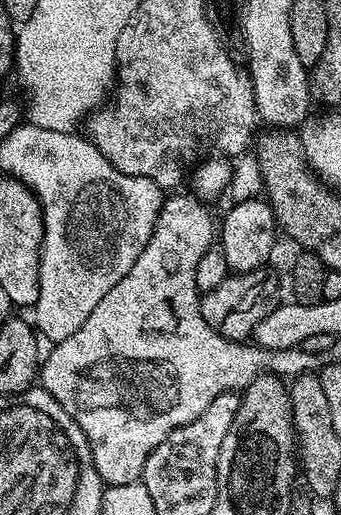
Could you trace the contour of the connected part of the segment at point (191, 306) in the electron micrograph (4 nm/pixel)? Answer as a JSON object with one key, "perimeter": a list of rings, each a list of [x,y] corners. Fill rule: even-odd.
{"perimeter":[[[181,193],[170,194],[173,196],[170,199],[168,196],[162,202],[161,212],[155,221],[155,229],[151,233],[151,241],[147,241],[143,253],[139,253],[139,261],[135,261],[135,265],[131,265],[131,269],[127,269],[127,273],[122,279],[115,285],[111,285],[111,289],[107,289],[107,293],[103,293],[103,301],[99,301],[99,305],[95,305],[95,309],[91,309],[91,317],[87,317],[87,321],[83,321],[83,325],[79,325],[79,329],[75,329],[75,333],[71,333],[71,337],[54,343],[48,348],[49,356],[47,354],[44,356],[39,368],[40,386],[44,387],[47,393],[51,393],[51,397],[55,397],[55,401],[59,401],[59,405],[63,405],[63,409],[67,409],[67,413],[73,418],[75,425],[79,425],[79,429],[83,429],[83,433],[91,445],[95,469],[99,473],[101,482],[110,487],[126,486],[129,483],[138,482],[143,465],[155,449],[155,445],[159,445],[159,441],[167,438],[177,427],[195,421],[195,417],[199,417],[199,413],[203,413],[203,409],[207,409],[207,405],[211,405],[211,401],[215,401],[215,397],[228,391],[240,392],[248,387],[251,381],[255,381],[266,373],[292,381],[299,375],[320,372],[323,366],[321,356],[302,351],[300,347],[264,351],[263,348],[256,345],[246,345],[241,341],[225,339],[218,331],[211,329],[211,325],[207,325],[207,321],[203,321],[201,295],[195,285],[195,268],[199,266],[199,257],[203,257],[203,253],[207,253],[207,249],[214,246],[215,219],[213,223],[213,215],[209,212],[210,204],[208,202],[198,199],[192,193],[177,194]]]}

